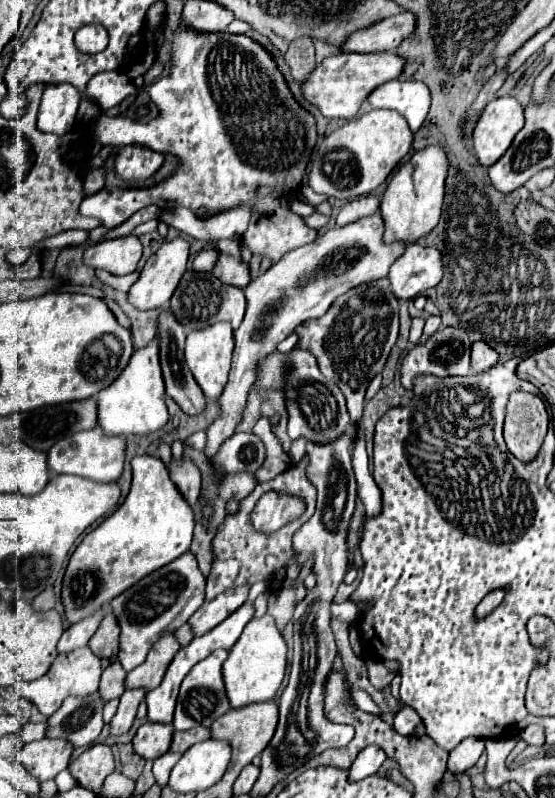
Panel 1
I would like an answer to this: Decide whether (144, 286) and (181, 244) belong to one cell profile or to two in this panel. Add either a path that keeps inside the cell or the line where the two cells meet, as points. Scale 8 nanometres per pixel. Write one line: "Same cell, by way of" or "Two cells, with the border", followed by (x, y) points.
Same cell, by way of (149, 286), (167, 269)

